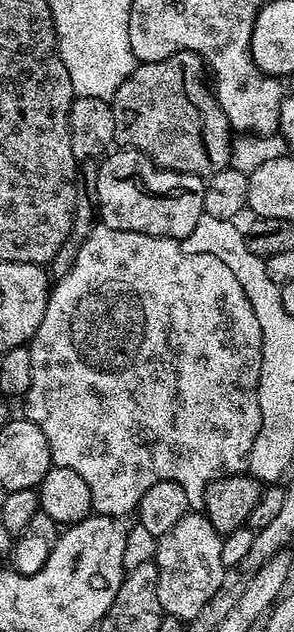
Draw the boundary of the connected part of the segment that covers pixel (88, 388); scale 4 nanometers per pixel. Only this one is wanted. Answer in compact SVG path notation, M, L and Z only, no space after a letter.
M102 223L96 224L85 239L73 267L64 277L60 277L54 282L47 298L45 315L37 327L35 336L29 342L29 348L33 359L33 383L29 383L29 391L25 398L25 404L27 404L26 420L32 421L37 427L41 427L41 435L45 435L45 439L49 443L52 466L69 467L69 471L77 471L77 475L81 475L81 479L85 479L85 483L89 483L91 507L98 516L123 519L126 518L126 513L134 514L141 503L141 495L145 495L145 491L149 491L149 487L153 487L153 483L161 483L162 481L177 483L181 487L181 491L185 491L188 506L192 510L199 511L203 508L203 497L213 482L221 481L224 477L232 477L233 474L242 473L246 470L249 451L253 451L253 439L257 439L257 431L261 431L261 403L257 399L257 391L261 379L263 328L261 323L257 323L257 315L253 315L253 307L249 307L249 299L245 299L245 291L241 291L241 283L237 283L233 271L229 271L229 267L225 267L225 263L221 263L221 259L217 259L208 253L187 253L184 251L182 244L173 237L145 235L137 231L121 231Z

